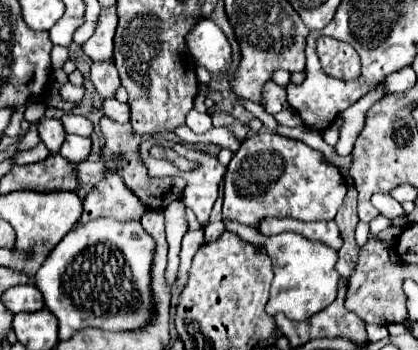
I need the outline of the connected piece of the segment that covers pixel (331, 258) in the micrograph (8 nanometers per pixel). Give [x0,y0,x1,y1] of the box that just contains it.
[223,219,339,321]

